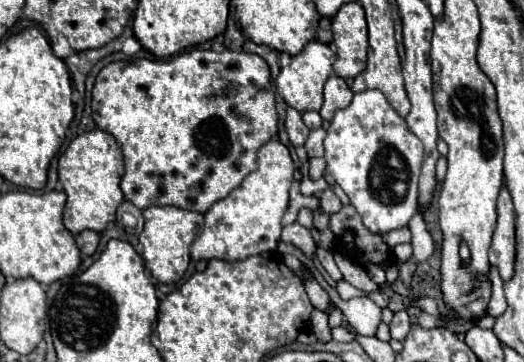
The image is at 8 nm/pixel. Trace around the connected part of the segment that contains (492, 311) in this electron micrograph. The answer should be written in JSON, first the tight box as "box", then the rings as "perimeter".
{"box":[487,267,507,317],"perimeter":[[[491,267],[491,271],[489,271],[489,281],[493,283],[493,293],[491,293],[491,301],[489,301],[487,311],[489,311],[489,315],[499,317],[505,311],[507,303],[505,303],[505,295],[503,295],[503,281],[501,281],[495,267]]]}

